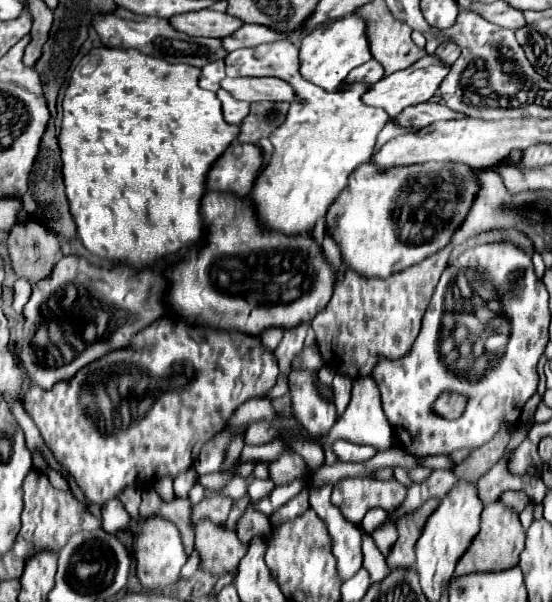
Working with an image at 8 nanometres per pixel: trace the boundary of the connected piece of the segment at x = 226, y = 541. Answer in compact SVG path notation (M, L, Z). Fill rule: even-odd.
M199 519L195 525L195 549L203 569L221 577L223 573L237 573L237 565L245 555L245 543L237 539L235 531L215 525L211 519Z

